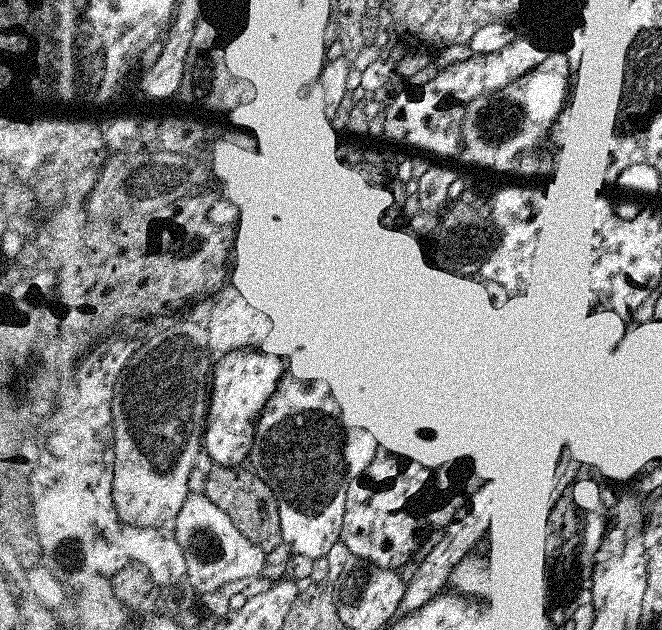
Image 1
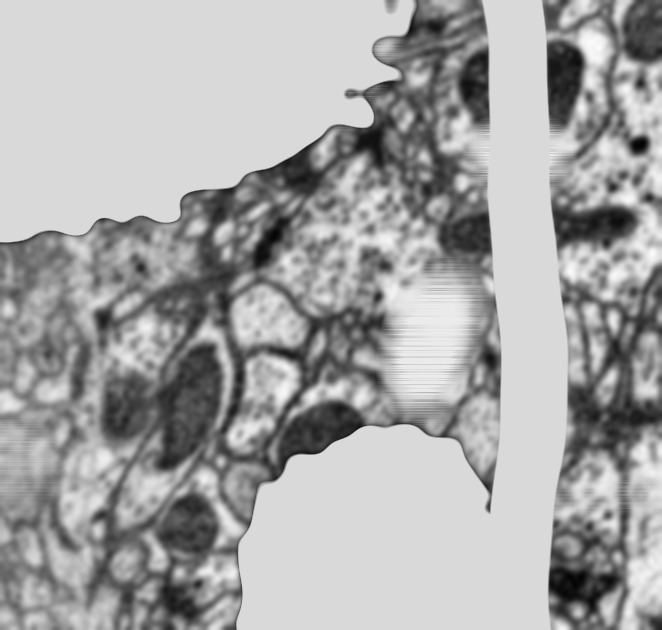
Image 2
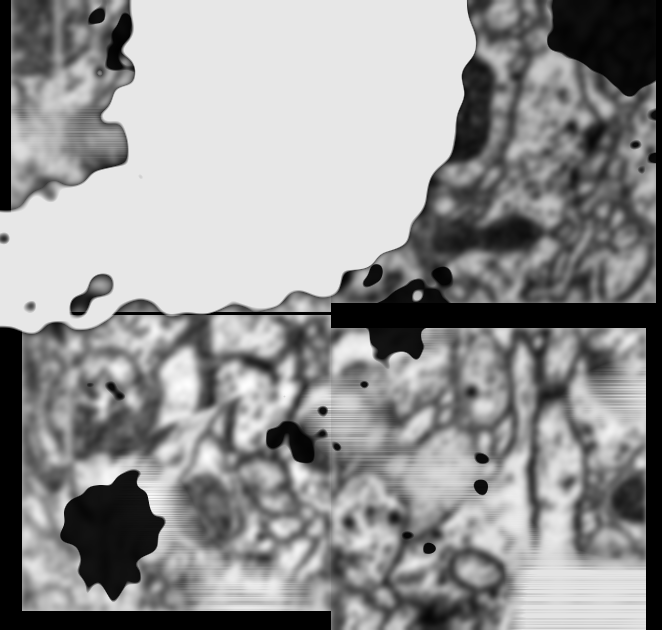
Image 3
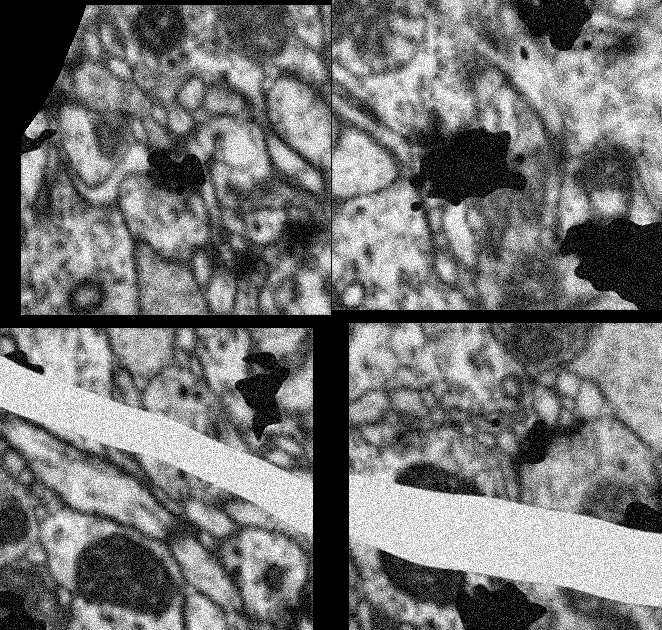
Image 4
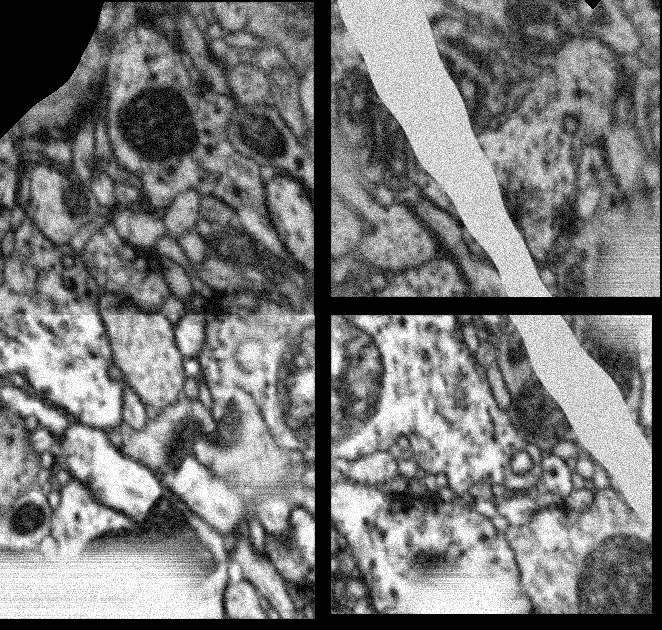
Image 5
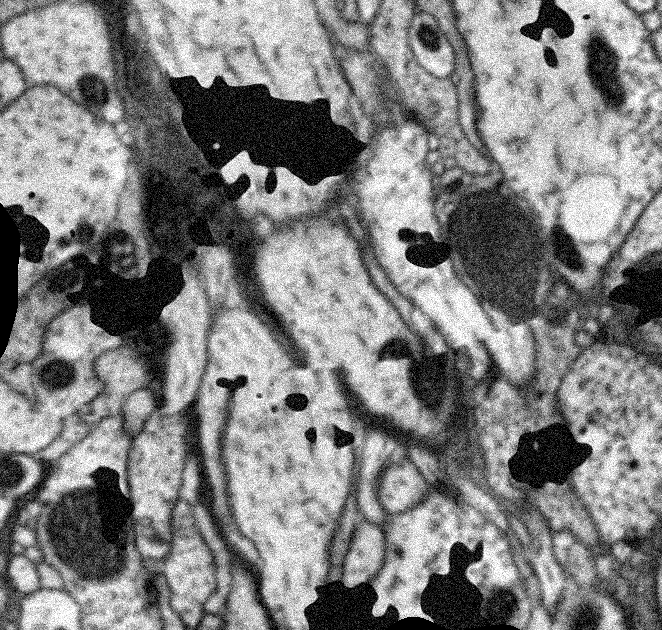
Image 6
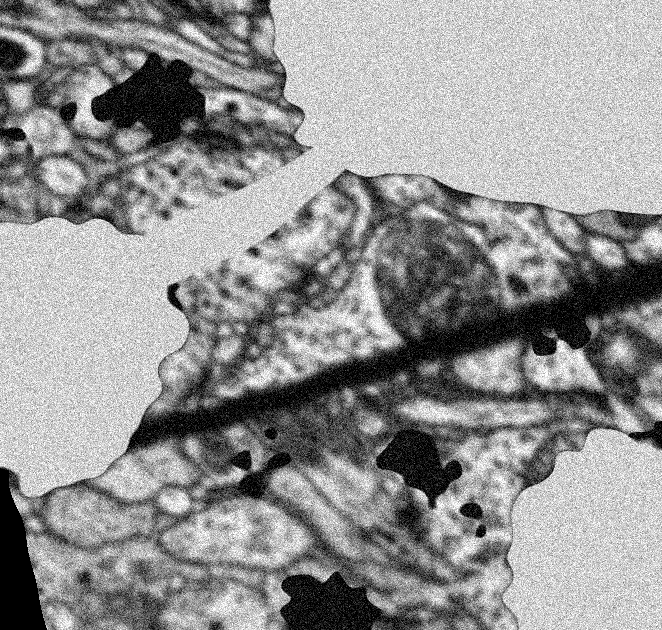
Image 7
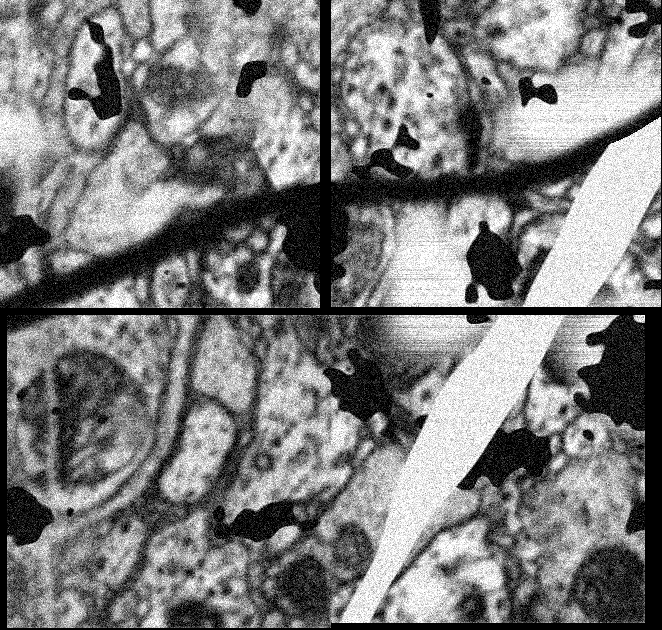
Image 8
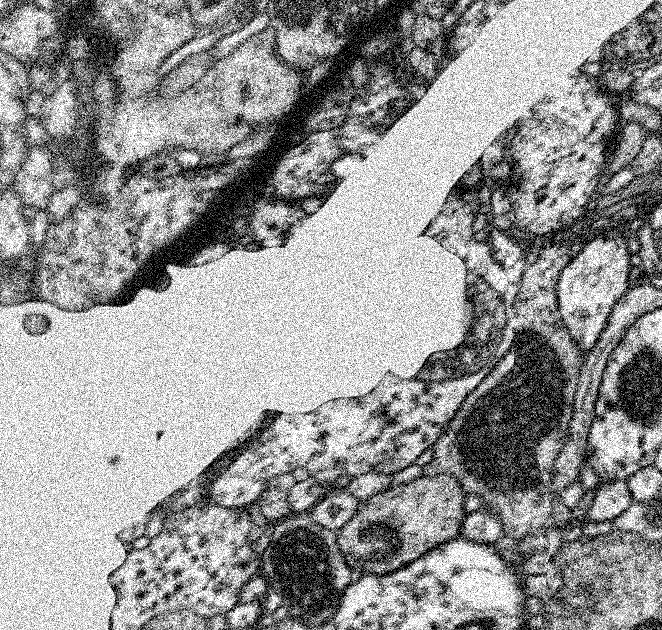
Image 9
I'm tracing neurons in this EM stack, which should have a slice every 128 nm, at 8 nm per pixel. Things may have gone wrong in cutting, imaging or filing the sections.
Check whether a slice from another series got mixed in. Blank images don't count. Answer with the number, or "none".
6

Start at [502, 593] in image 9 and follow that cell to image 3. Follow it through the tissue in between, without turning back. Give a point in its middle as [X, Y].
[498, 521]

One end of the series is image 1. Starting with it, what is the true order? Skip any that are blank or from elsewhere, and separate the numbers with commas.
1, 2, 3, 4, 5, 7, 8, 9

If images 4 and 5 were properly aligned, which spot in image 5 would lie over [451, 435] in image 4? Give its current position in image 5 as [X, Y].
[457, 507]

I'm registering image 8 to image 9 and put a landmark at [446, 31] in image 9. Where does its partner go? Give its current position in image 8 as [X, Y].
[339, 74]

